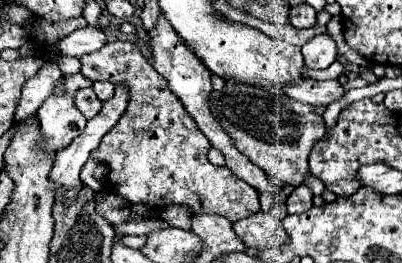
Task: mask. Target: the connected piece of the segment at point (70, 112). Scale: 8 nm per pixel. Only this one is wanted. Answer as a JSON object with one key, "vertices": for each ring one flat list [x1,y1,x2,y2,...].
{"vertices":[[83,74,65,76,65,96,49,96,37,112,41,126,41,150,45,154,67,148,85,130,85,118,75,108,75,92,93,82]]}

